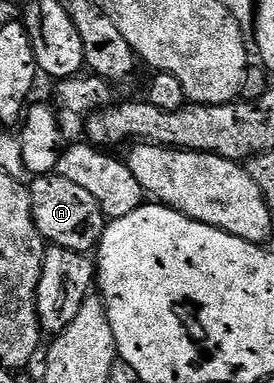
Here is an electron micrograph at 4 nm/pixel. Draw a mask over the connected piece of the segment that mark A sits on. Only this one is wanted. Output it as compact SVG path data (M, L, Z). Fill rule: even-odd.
M50 174L36 175L30 181L29 191L33 222L48 245L84 254L94 253L98 249L99 240L109 221L101 210L101 202L97 202L97 198L89 194L89 190L69 182L69 178Z

